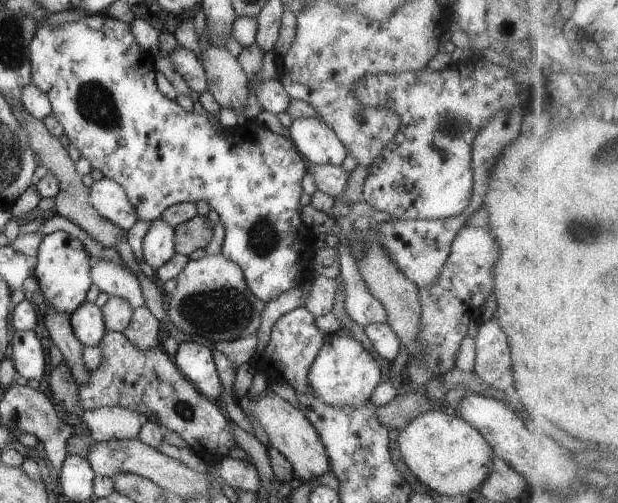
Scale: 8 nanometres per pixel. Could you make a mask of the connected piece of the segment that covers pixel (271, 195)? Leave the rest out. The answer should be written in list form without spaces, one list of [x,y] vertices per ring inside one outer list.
[[[105,18],[101,29],[90,29],[85,20],[77,22],[68,22],[63,24],[54,24],[51,26],[46,22],[38,22],[35,27],[34,35],[29,43],[29,60],[31,63],[31,83],[40,91],[43,91],[51,103],[51,115],[56,117],[58,123],[62,125],[68,139],[74,147],[80,150],[81,157],[87,159],[93,169],[98,169],[104,178],[113,179],[119,183],[126,192],[128,201],[132,204],[139,221],[149,221],[160,219],[162,212],[170,206],[180,202],[197,203],[198,200],[204,200],[218,213],[221,223],[225,227],[225,237],[222,241],[221,254],[232,260],[242,271],[245,277],[248,289],[263,302],[275,300],[281,293],[295,288],[296,284],[302,281],[313,279],[311,260],[313,253],[318,248],[317,241],[320,234],[317,230],[311,230],[302,221],[302,208],[299,203],[300,196],[303,195],[301,181],[308,171],[308,163],[296,151],[294,144],[289,136],[278,135],[269,130],[264,124],[247,123],[234,128],[224,127],[222,131],[216,131],[214,125],[219,125],[219,116],[212,116],[206,112],[198,114],[195,111],[189,113],[168,96],[162,95],[162,92],[155,84],[155,75],[157,70],[154,66],[154,55],[146,52],[142,46],[136,43],[136,39],[131,34],[130,24],[114,18]]]

